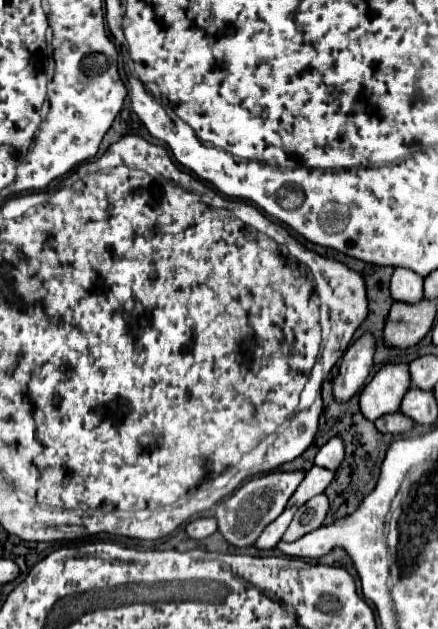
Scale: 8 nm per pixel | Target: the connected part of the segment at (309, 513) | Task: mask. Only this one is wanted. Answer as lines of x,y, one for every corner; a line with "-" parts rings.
322,493
322,495
312,497
308,503
304,503
296,511
296,515
294,515
294,519
292,519
292,523
286,529
282,539
284,541
296,541
302,535
318,529
322,525
322,521
324,521
326,513
328,513
328,499
326,499
326,495

